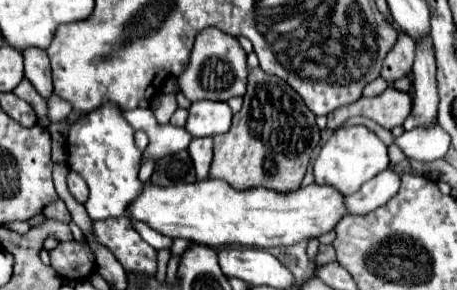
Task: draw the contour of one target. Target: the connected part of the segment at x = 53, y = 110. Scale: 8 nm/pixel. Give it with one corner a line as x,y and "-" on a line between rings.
49,95
49,99
47,99
47,119
49,119
49,123
57,123
65,120
71,111
72,107
70,103
59,99
59,97

